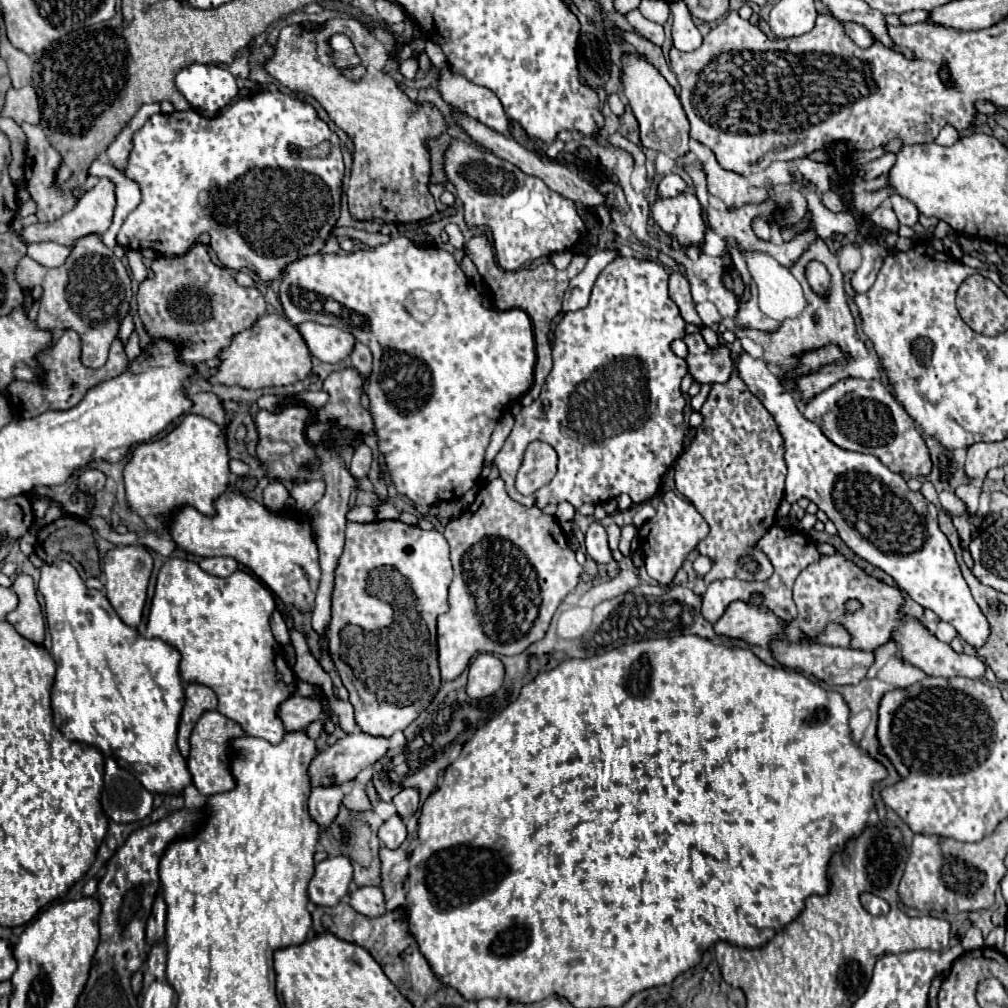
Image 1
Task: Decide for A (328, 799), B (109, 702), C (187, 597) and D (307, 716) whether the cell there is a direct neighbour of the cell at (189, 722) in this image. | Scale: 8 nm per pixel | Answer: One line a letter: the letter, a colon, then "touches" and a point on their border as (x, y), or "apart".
A: apart
B: touches (178, 724)
C: touches (209, 688)
D: apart

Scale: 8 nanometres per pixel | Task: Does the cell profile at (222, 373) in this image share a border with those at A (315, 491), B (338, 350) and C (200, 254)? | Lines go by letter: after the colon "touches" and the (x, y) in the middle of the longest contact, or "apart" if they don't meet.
A: apart
B: touches (305, 342)
C: touches (243, 331)

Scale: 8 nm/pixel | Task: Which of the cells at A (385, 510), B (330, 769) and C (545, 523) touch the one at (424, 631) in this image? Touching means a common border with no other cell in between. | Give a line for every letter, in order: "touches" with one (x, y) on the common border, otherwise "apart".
A: touches (387, 519)
B: touches (373, 735)
C: touches (448, 608)

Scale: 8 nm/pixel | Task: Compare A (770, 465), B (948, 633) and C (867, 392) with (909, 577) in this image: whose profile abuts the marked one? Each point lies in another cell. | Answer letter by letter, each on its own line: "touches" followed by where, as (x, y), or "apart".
A: touches (776, 427)
B: touches (950, 625)
C: touches (850, 449)

